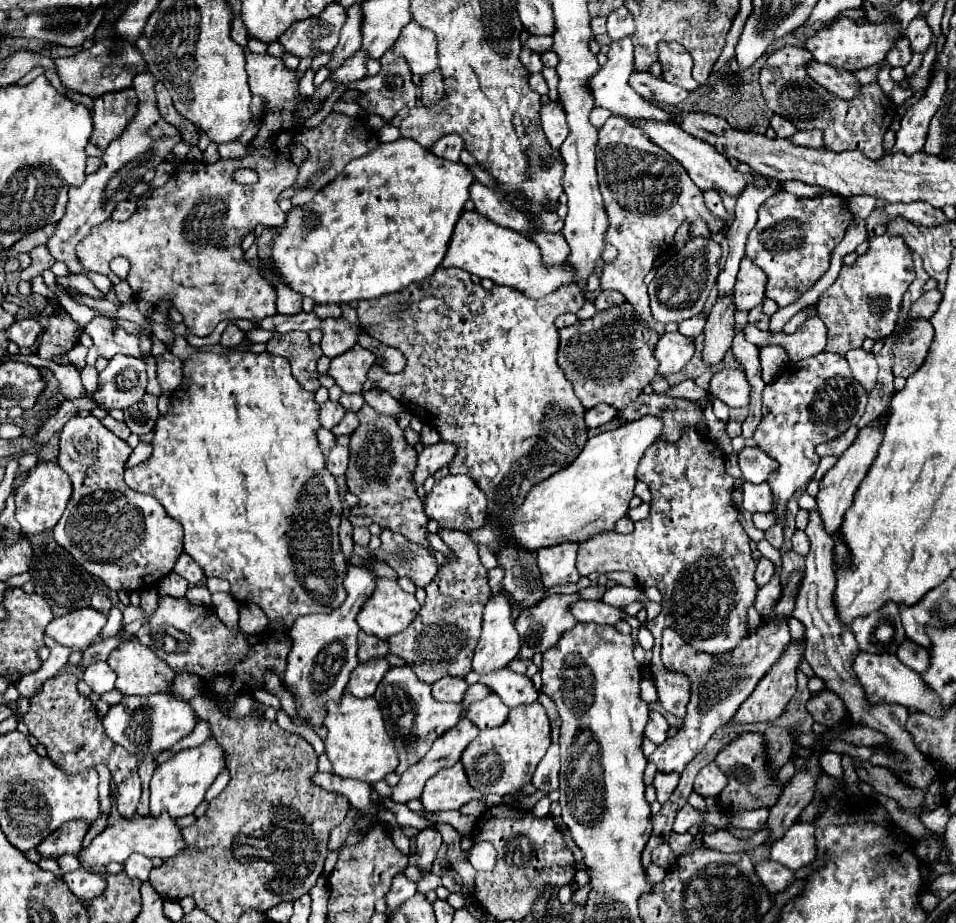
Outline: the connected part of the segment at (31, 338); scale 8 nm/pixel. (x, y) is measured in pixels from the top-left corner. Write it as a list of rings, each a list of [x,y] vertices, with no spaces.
[[[28,318],[28,320],[16,320],[14,326],[8,328],[8,332],[10,332],[10,340],[14,344],[18,344],[20,348],[24,348],[24,346],[32,348],[36,344],[42,328],[34,318]]]

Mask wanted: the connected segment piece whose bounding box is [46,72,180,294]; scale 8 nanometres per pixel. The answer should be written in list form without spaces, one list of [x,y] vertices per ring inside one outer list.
[[[148,72],[134,78],[134,90],[138,94],[136,118],[126,126],[126,130],[116,140],[110,142],[110,146],[106,148],[106,152],[102,156],[102,166],[94,174],[88,174],[86,182],[82,186],[68,190],[66,212],[58,220],[54,234],[46,242],[46,248],[56,262],[64,262],[72,273],[86,274],[96,288],[104,294],[112,289],[112,282],[107,276],[90,272],[80,265],[76,258],[76,244],[82,242],[90,234],[92,226],[108,220],[110,214],[114,212],[114,208],[118,206],[118,202],[126,200],[126,194],[130,194],[130,190],[140,182],[140,178],[148,170],[152,170],[160,162],[164,162],[166,156],[172,152],[172,148],[180,142],[178,128],[164,122],[164,118],[158,112],[156,98],[154,98],[154,86],[156,86],[156,78],[152,78],[152,74],[148,74]]]

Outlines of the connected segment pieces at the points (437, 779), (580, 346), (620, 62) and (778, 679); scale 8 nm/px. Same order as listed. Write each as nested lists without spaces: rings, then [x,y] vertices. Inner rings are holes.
[[[456,762],[456,766],[452,768],[440,770],[434,778],[430,778],[420,796],[424,808],[430,812],[460,810],[460,806],[474,798],[484,798],[488,807],[502,803],[502,797],[497,794],[484,796],[478,790],[472,790],[464,774],[464,766],[460,766],[460,762]]]
[[[628,304],[598,312],[590,320],[578,320],[568,328],[560,328],[558,334],[558,366],[568,382],[572,382],[584,410],[596,404],[608,404],[620,412],[634,402],[656,376],[652,350],[658,342],[658,334],[648,324],[640,322]]]
[[[622,38],[622,40],[614,40],[610,44],[610,52],[608,52],[608,60],[604,66],[598,68],[598,72],[588,80],[588,88],[594,96],[594,106],[606,108],[612,114],[618,116],[626,116],[626,118],[656,118],[662,122],[672,122],[672,114],[660,110],[658,106],[650,104],[648,100],[640,98],[630,86],[628,86],[628,76],[634,72],[634,46],[632,46],[632,38]]]
[[[804,642],[790,644],[790,648],[784,652],[784,658],[780,658],[780,662],[776,662],[776,666],[772,666],[772,670],[768,670],[768,674],[764,676],[764,682],[760,682],[760,686],[756,686],[756,690],[752,692],[752,698],[748,698],[748,702],[744,702],[744,706],[740,706],[740,710],[736,712],[736,718],[732,718],[732,724],[774,722],[776,718],[780,718],[784,714],[788,702],[792,700],[792,696],[796,692],[796,668],[804,654],[802,650],[804,650]]]

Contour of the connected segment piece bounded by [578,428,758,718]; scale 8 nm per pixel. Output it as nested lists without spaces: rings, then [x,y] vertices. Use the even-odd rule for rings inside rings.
[[[696,428],[686,430],[677,442],[659,440],[652,444],[640,460],[636,478],[646,482],[652,492],[650,516],[636,522],[632,534],[624,536],[616,532],[600,532],[582,542],[578,550],[578,572],[582,576],[608,574],[616,570],[630,572],[636,576],[642,588],[656,586],[662,592],[662,614],[656,620],[648,620],[644,624],[654,636],[654,658],[650,670],[662,708],[678,718],[684,718],[684,710],[688,704],[688,678],[684,678],[684,674],[672,674],[670,670],[664,670],[664,664],[660,662],[662,630],[666,626],[672,626],[690,646],[710,648],[712,654],[732,650],[732,646],[736,646],[736,642],[740,642],[740,638],[744,638],[744,634],[748,632],[746,612],[754,604],[758,592],[758,586],[754,582],[756,562],[750,556],[750,538],[738,522],[738,508],[732,504],[736,480],[726,474],[724,452],[716,446],[710,446],[710,442],[696,432]]]

